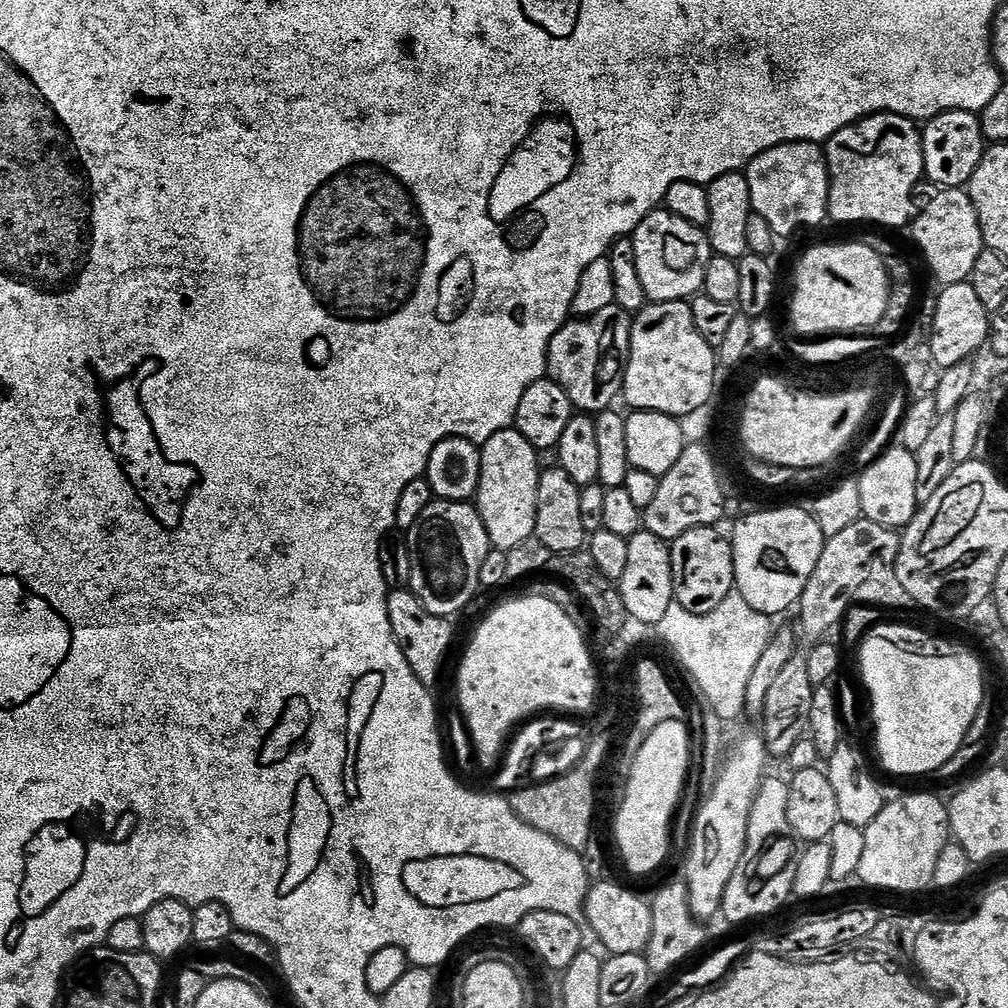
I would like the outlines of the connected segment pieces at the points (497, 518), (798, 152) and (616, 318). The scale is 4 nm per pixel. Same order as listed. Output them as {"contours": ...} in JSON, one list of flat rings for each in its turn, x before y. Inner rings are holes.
{"contours":[[[510,427,494,434,481,447,482,478,474,497,474,507,486,526,488,543,493,549,509,552,514,546,536,535,536,511,538,510,538,482,542,463,538,449,526,437]],[[810,142,779,144,749,162,746,175,750,182,750,202,757,216,766,218,778,238,792,236,799,228,816,228,828,216,828,158,825,149]],[[615,306,598,314,573,319,554,334,548,347,547,375,570,398,573,409,584,414,607,412,624,386,624,366,628,362,633,317]]]}

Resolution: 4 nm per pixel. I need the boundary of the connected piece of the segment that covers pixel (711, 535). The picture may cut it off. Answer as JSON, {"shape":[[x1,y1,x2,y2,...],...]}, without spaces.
{"shape":[[716,526,707,528,695,528,686,530,678,539,671,541,672,554,672,581,674,582,675,603,682,606,682,610,690,610,690,614,710,614,710,610,718,610,722,602,736,587,736,575,734,574,734,554,732,553,732,541,727,535,720,533]]}

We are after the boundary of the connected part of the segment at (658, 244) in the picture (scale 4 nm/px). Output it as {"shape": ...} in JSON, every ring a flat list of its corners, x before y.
{"shape":[[657,210,638,225,630,239,634,246,634,262,638,262,638,278,642,278,642,286,646,286,649,301,688,300,703,289,706,266,714,255,705,229,696,228,686,222,686,218,678,218,667,210]]}

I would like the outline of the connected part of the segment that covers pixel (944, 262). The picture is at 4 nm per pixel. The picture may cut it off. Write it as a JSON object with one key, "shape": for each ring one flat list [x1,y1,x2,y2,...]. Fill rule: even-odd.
{"shape":[[946,188,937,193,921,212,919,209,915,213,910,233,916,239,929,270,941,280,941,285,962,284,971,277,978,254,984,252,982,226,978,222,974,202,964,188]]}

